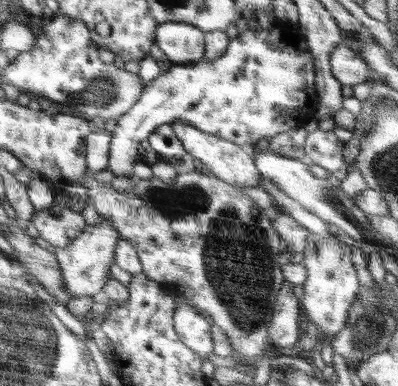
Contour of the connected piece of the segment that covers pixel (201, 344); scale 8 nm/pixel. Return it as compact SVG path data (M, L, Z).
M177 303L173 323L178 338L203 360L213 353L212 326L194 307Z

